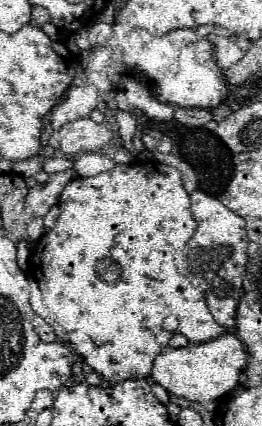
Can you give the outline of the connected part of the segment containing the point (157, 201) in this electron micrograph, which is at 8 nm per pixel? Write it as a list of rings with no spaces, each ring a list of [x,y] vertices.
[[[122,164],[122,166],[116,166],[110,172],[102,172],[98,176],[92,176],[92,178],[74,178],[66,186],[66,190],[62,192],[62,196],[60,196],[60,210],[62,210],[62,214],[60,214],[58,222],[34,246],[34,252],[40,258],[40,270],[42,270],[42,280],[40,280],[42,302],[46,306],[48,318],[54,318],[54,322],[58,322],[66,330],[68,342],[74,348],[74,352],[80,354],[80,356],[84,356],[86,362],[100,376],[104,376],[108,382],[122,382],[122,380],[128,380],[128,378],[144,378],[144,376],[150,374],[150,368],[152,368],[154,358],[168,346],[168,340],[172,336],[172,332],[162,330],[162,320],[166,316],[176,316],[178,318],[178,322],[180,322],[178,332],[184,334],[190,342],[204,342],[204,340],[216,338],[216,336],[220,336],[224,332],[224,328],[218,326],[214,322],[212,314],[208,312],[206,302],[204,302],[204,294],[198,288],[190,286],[188,280],[174,266],[176,252],[194,236],[196,224],[198,224],[196,218],[194,218],[194,214],[190,212],[190,196],[186,194],[186,190],[182,186],[180,172],[176,168],[168,166],[168,170],[160,172],[158,168],[152,168],[150,170],[150,168],[144,168],[142,164]]]

